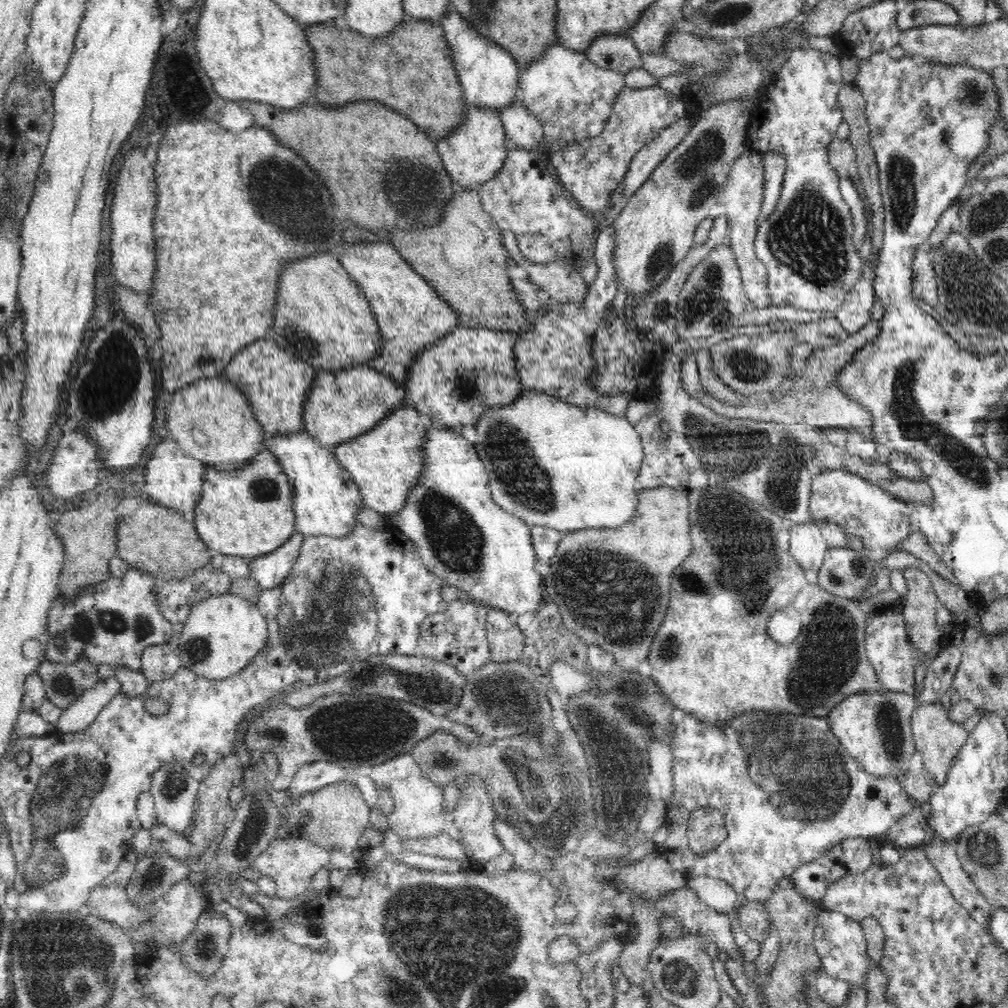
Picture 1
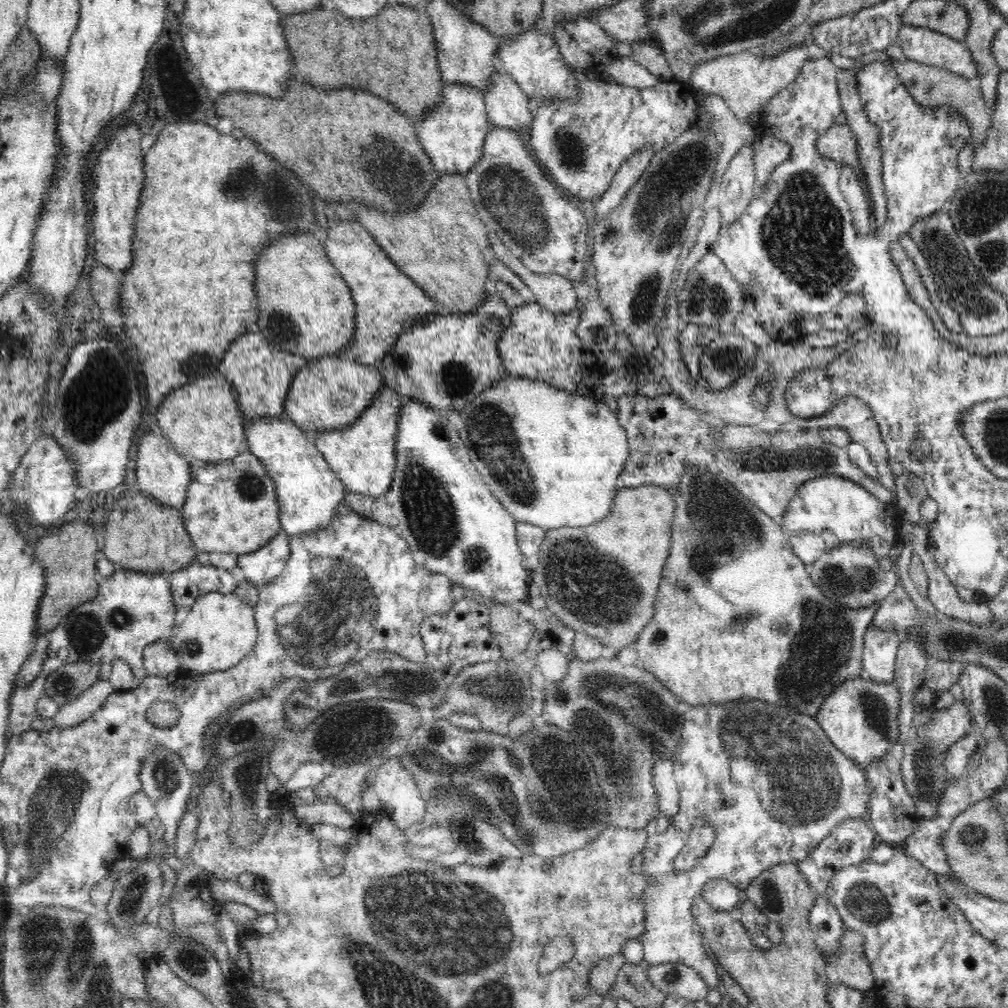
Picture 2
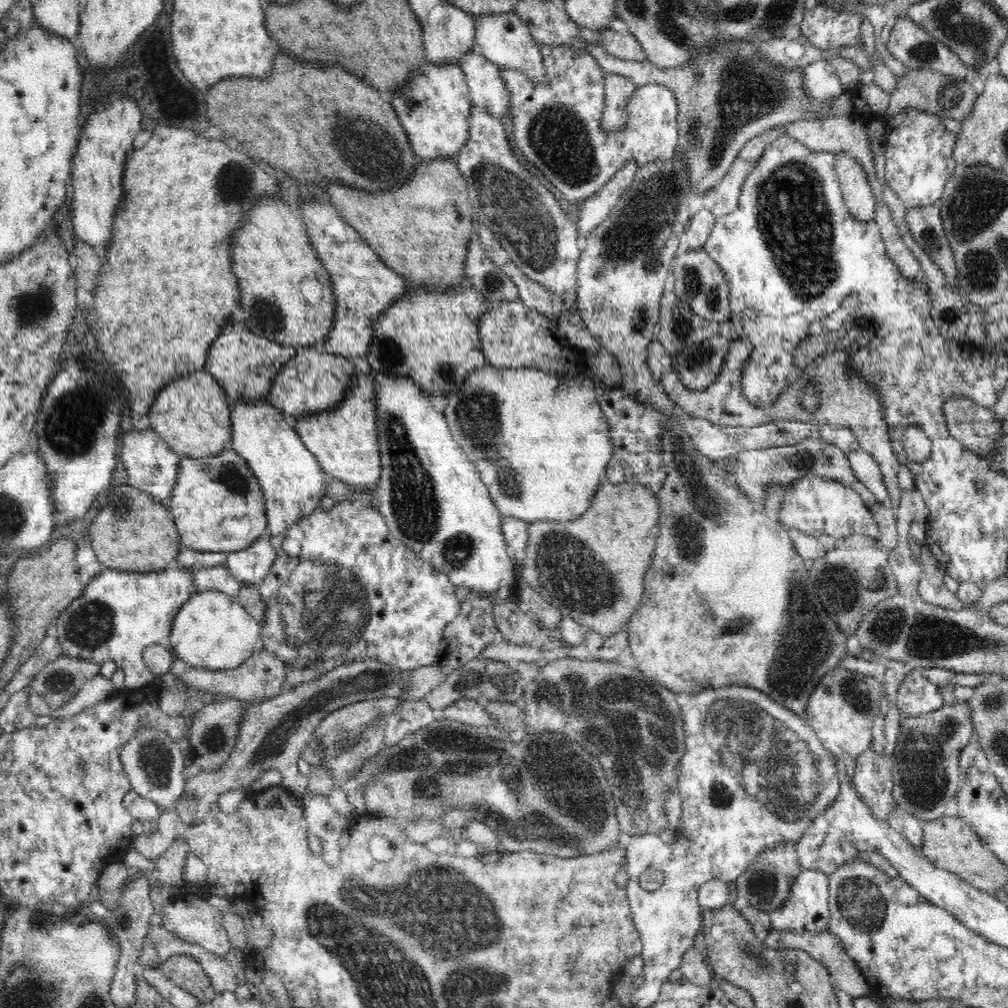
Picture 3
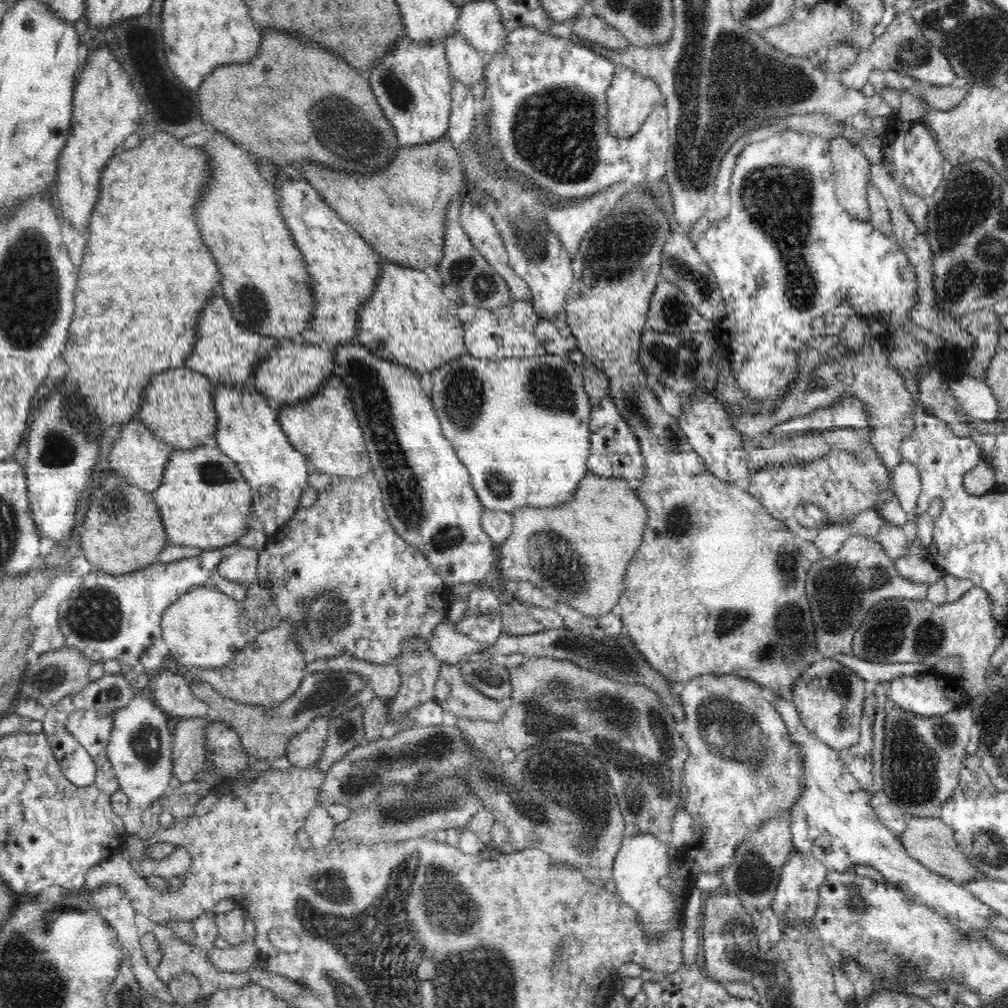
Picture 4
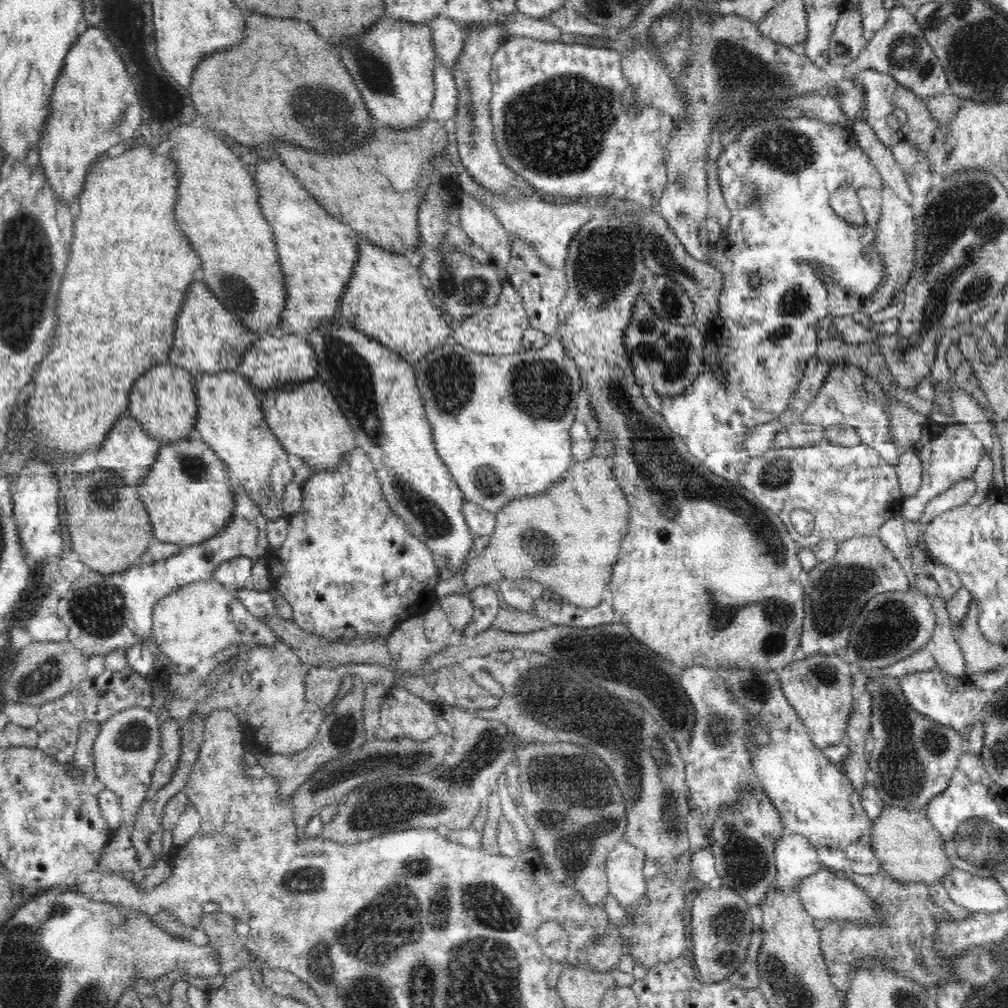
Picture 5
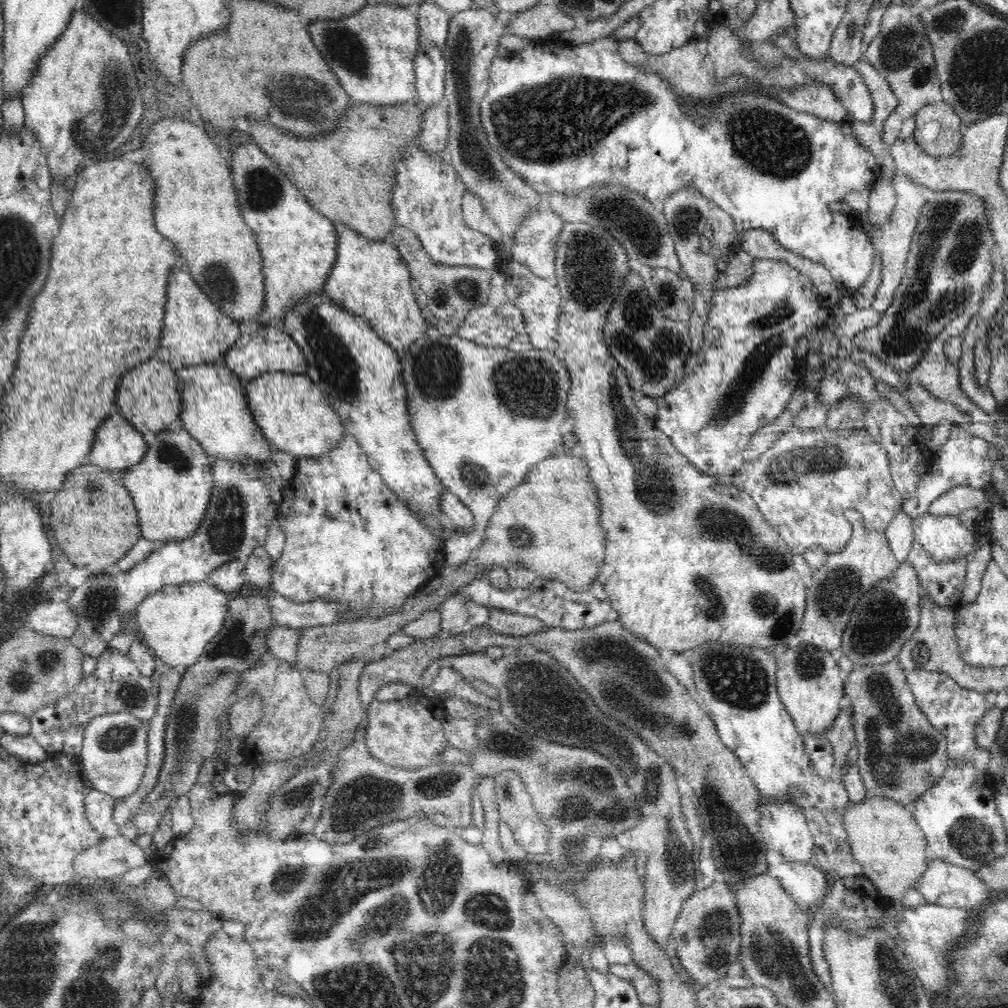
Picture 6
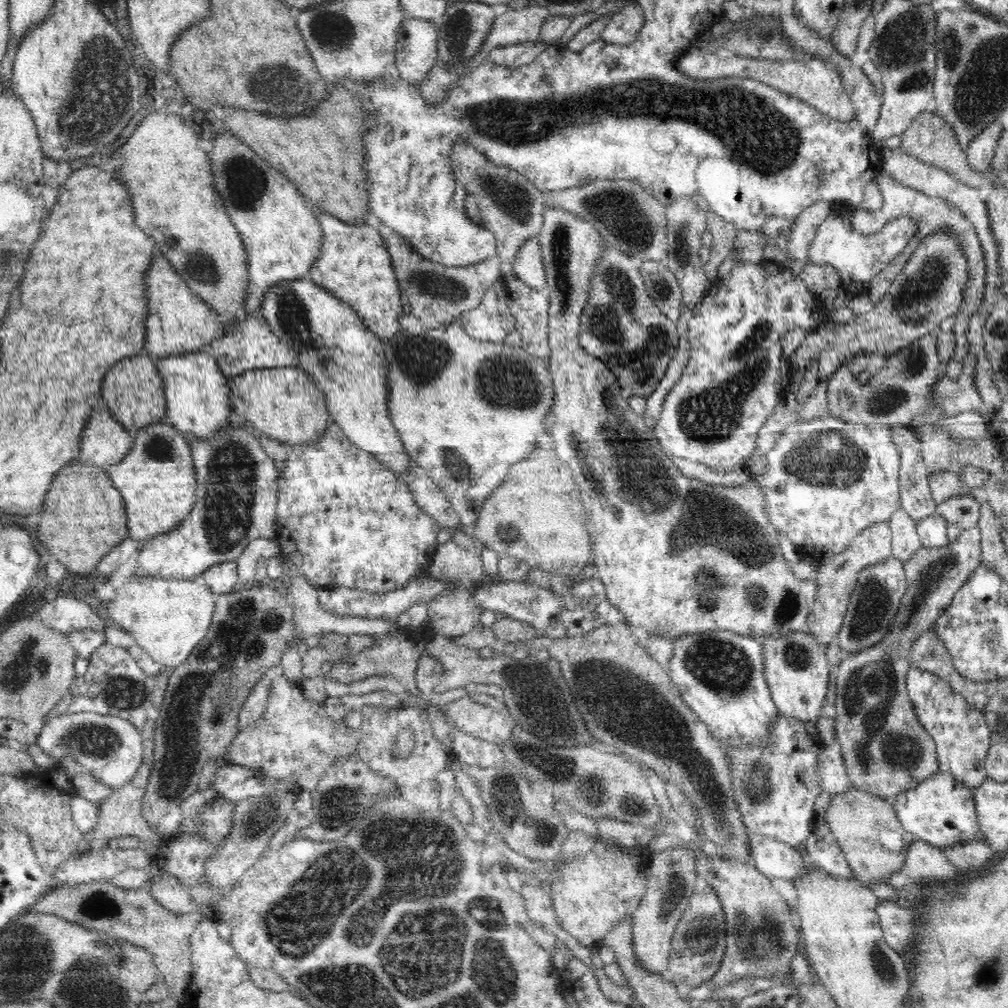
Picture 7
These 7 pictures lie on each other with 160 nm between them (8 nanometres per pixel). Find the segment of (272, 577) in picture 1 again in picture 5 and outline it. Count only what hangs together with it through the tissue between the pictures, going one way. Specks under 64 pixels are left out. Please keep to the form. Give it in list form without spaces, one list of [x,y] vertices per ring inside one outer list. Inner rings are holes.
[[[240,556],[221,564],[214,572],[212,580],[224,586],[230,593],[248,587],[254,559]]]

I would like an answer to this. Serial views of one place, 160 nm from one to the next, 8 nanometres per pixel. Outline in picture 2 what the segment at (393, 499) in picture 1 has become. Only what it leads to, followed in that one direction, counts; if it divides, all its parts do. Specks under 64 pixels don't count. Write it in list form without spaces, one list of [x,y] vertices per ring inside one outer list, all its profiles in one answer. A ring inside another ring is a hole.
[[[371,402],[358,419],[343,429],[316,433],[312,440],[330,468],[338,474],[347,491],[367,497],[381,497],[390,488],[396,468],[396,433],[400,402]]]

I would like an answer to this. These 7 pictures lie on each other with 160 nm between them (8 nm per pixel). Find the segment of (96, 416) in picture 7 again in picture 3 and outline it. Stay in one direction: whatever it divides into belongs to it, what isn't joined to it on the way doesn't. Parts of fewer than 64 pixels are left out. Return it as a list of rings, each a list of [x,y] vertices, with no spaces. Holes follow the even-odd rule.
[[[150,428],[128,431],[124,433],[120,442],[122,444],[120,460],[128,475],[127,484],[147,492],[154,497],[154,500],[168,507],[171,490],[177,481],[179,460],[182,456],[172,452],[160,435]]]

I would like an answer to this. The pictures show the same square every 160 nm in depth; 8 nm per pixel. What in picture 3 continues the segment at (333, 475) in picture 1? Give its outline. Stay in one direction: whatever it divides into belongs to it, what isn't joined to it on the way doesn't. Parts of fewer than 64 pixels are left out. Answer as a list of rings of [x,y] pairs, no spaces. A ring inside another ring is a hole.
[[[268,396],[266,398],[253,403],[236,401],[230,404],[231,448],[245,458],[260,483],[268,519],[267,530],[275,537],[318,509],[318,500],[323,497],[323,486],[328,477],[316,457],[304,446],[291,420],[268,400]]]

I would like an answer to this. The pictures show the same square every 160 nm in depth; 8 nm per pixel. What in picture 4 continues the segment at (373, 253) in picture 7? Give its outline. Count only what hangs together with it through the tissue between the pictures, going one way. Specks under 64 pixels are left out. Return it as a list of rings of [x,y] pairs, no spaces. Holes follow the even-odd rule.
[[[386,259],[382,260],[382,266],[380,266],[380,278],[378,282],[373,286],[373,291],[368,302],[364,302],[364,306],[360,309],[360,316],[358,316],[358,326],[353,340],[361,343],[372,351],[374,354],[392,362],[396,362],[402,366],[408,367],[414,371],[417,376],[422,377],[422,374],[432,372],[440,365],[444,365],[450,361],[454,361],[456,358],[468,353],[464,342],[464,323],[460,321],[458,312],[461,304],[447,293],[442,286],[438,286],[432,282],[428,276],[422,270],[416,270],[409,267],[402,267],[398,264],[394,264]]]

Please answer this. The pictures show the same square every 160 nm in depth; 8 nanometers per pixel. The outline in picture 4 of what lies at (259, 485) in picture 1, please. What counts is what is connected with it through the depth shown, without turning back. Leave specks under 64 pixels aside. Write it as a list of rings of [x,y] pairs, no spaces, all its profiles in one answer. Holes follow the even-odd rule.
[[[200,444],[188,450],[173,450],[164,467],[160,486],[151,495],[162,516],[167,540],[172,545],[201,549],[230,547],[254,522],[249,482],[244,480],[237,464],[219,448],[205,448]]]

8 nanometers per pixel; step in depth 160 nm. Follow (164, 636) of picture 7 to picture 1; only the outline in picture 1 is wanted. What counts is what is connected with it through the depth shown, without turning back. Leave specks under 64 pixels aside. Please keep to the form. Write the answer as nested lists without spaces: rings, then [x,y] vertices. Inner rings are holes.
[[[226,593],[195,604],[177,639],[183,667],[210,680],[222,680],[240,672],[265,647],[267,620],[256,603]]]

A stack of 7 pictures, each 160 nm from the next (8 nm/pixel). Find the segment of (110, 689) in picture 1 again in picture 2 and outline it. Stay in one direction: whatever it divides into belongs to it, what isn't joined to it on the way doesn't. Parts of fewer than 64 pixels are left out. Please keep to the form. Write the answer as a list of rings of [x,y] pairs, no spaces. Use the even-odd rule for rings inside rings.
[[[98,679],[74,700],[63,704],[52,719],[55,726],[72,728],[88,720],[106,702],[109,694],[115,691],[109,680]]]

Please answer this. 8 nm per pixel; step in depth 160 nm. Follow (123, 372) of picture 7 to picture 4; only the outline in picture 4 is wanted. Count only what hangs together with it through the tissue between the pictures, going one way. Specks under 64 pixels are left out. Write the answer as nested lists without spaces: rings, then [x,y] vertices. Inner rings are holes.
[[[186,366],[166,369],[152,378],[141,394],[140,420],[162,442],[174,449],[188,450],[200,445],[202,440],[215,436],[217,414],[211,397],[208,379]]]

